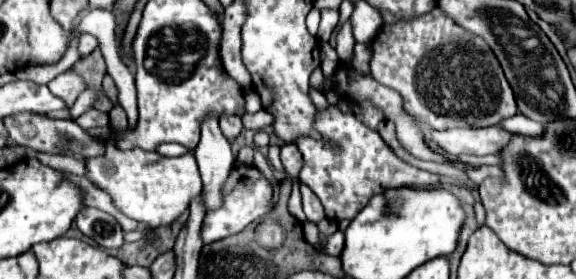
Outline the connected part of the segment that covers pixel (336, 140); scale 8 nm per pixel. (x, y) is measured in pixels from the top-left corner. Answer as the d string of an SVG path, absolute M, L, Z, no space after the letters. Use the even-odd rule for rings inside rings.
M336 106L318 110L316 130L322 134L322 140L300 138L296 142L304 156L304 168L298 180L310 186L312 192L320 198L326 218L330 220L354 220L372 196L382 194L388 188L422 188L440 182L438 174L402 162L388 150L378 132L370 130L354 114L342 114ZM334 146L340 146L340 152L334 152Z

